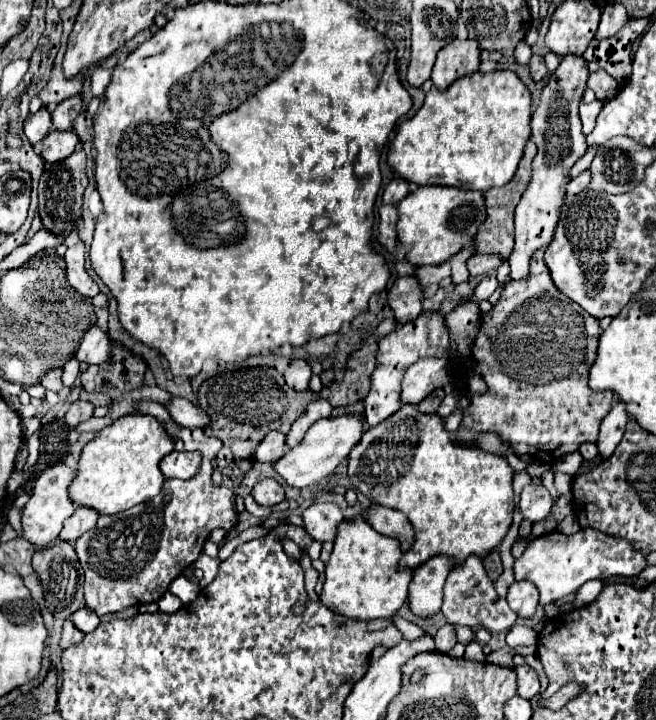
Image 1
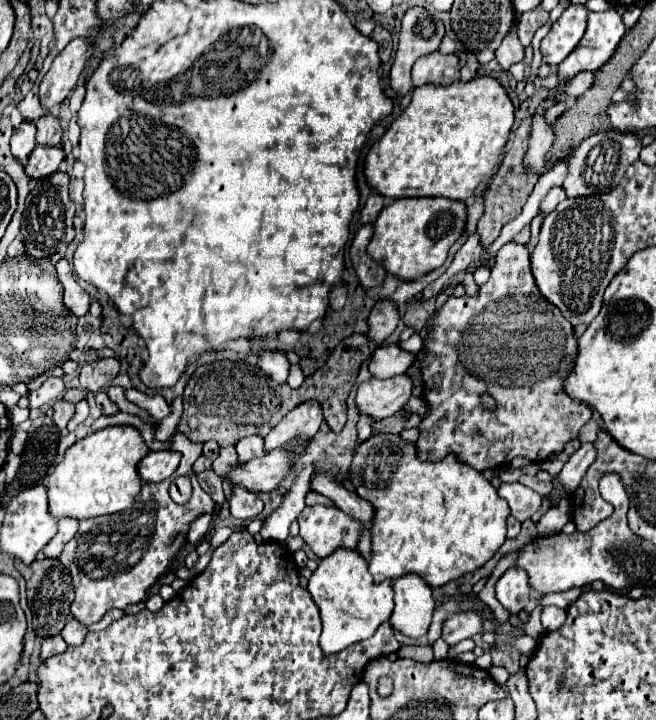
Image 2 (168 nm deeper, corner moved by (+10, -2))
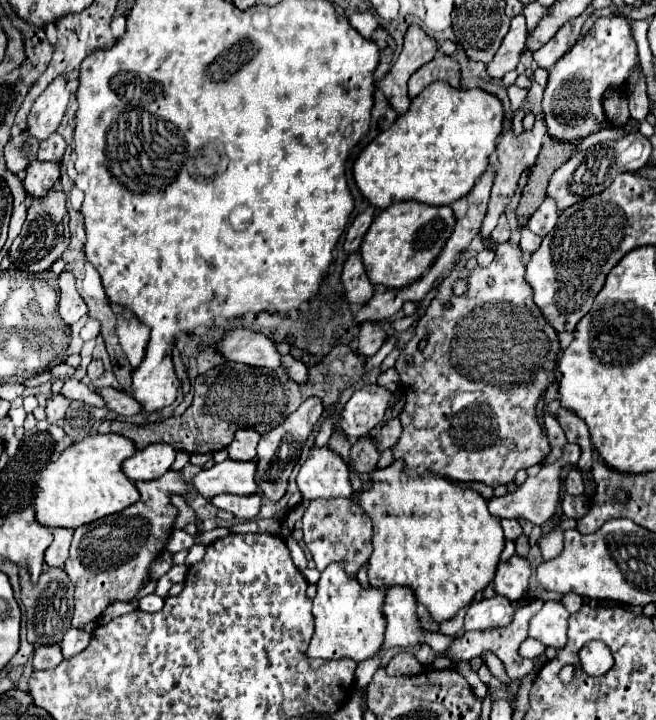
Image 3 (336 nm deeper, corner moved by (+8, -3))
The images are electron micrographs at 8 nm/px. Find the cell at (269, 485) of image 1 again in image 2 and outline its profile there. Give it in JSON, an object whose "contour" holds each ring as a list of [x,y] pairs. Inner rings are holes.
{"contour":[[[234,489],[232,497],[228,499],[228,505],[230,505],[230,515],[242,521],[258,517],[264,507],[260,497],[256,493],[248,493],[246,489]]]}

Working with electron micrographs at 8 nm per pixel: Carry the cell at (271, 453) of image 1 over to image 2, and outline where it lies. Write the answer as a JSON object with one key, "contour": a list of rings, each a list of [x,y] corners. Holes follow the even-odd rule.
{"contour":[[[254,435],[254,437],[244,437],[236,443],[236,451],[238,451],[238,457],[240,461],[250,461],[250,459],[256,459],[256,457],[262,457],[266,451],[264,451],[264,439]]]}

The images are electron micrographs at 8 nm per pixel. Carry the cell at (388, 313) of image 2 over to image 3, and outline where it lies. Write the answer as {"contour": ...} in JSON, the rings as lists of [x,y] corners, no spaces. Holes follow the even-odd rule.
{"contour":[[[364,322],[358,336],[358,354],[374,356],[386,340],[386,332],[378,322]]]}

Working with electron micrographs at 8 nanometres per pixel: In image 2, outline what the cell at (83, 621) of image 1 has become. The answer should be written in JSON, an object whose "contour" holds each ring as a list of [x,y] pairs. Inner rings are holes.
{"contour":[[[68,619],[68,625],[62,629],[62,637],[68,645],[80,645],[86,637],[88,629],[84,625],[80,625],[80,621],[76,619]]]}

